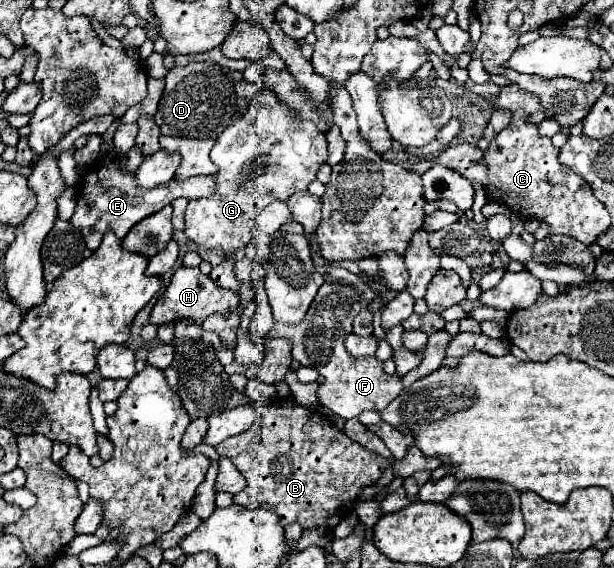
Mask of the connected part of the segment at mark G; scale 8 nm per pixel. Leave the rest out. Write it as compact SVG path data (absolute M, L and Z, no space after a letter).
M263 88L251 100L245 116L217 138L211 160L219 166L217 188L209 198L189 200L183 232L199 246L231 252L249 244L261 210L275 200L287 202L291 194L307 190L321 164L327 162L327 138L313 122L289 118L287 104Z

